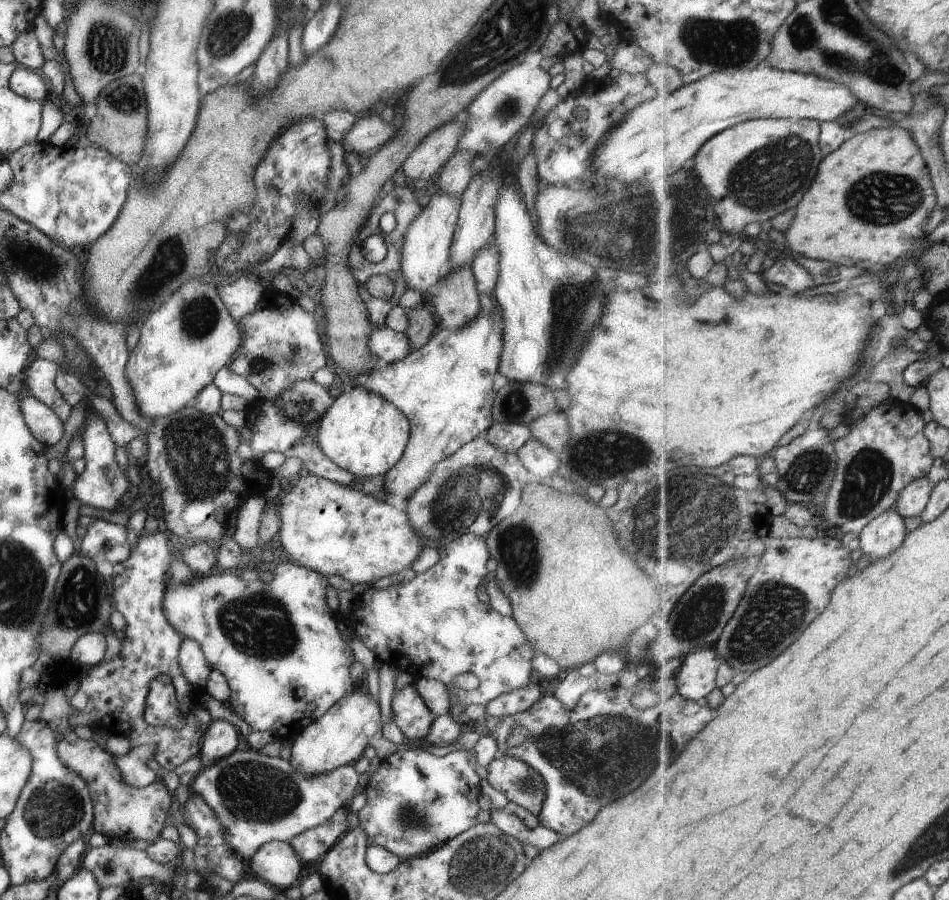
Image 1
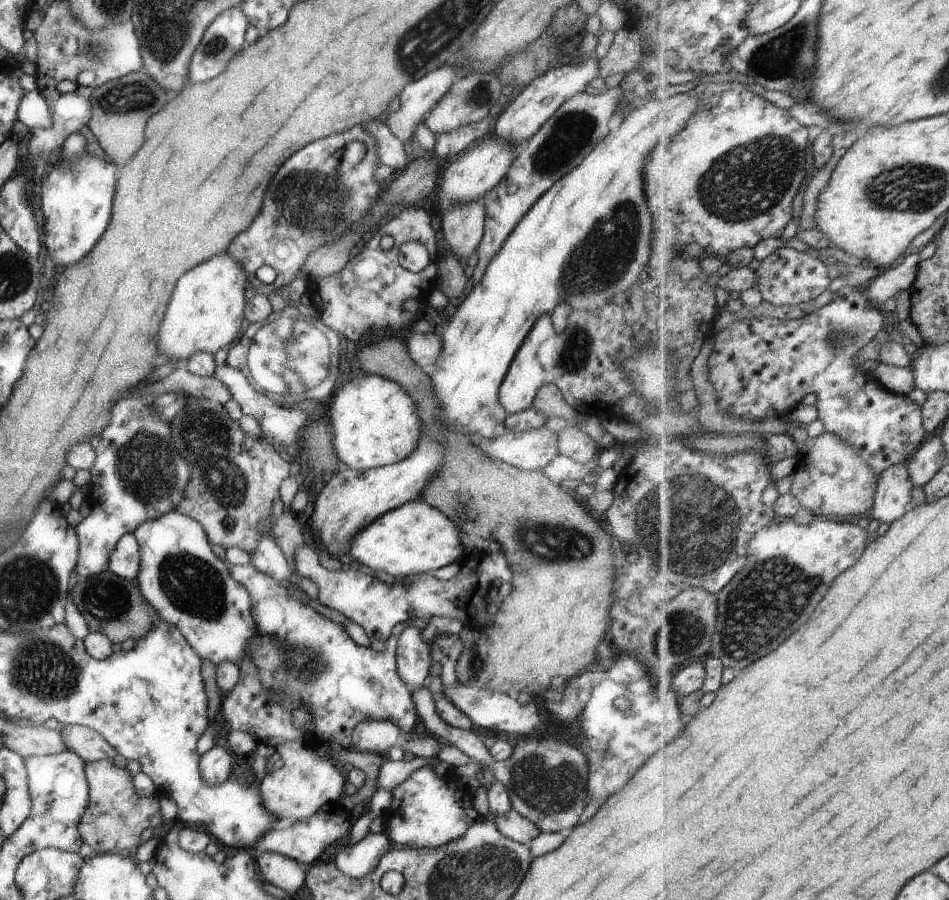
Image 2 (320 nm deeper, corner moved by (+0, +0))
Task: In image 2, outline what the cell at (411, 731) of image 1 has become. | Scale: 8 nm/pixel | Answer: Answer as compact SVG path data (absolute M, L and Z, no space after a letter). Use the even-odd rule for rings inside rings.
M403 625L396 630L396 669L412 693L420 687L433 663L430 646L421 638L420 630Z

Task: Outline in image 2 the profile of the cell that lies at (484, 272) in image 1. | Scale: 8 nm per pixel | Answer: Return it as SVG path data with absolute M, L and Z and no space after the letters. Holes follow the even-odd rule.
M619 85L598 95L590 95L585 91L573 93L525 140L523 148L512 160L501 180L498 180L497 184L494 184L482 196L486 213L482 237L476 246L478 260L471 274L473 284L482 277L487 263L503 244L505 237L537 198L569 169L577 166L584 156L588 155L591 149L605 138L609 132L607 121L615 113L623 98L623 91Z

